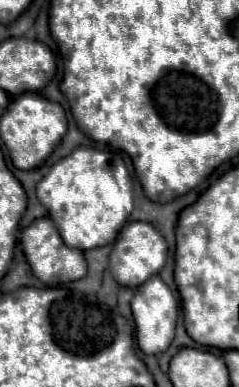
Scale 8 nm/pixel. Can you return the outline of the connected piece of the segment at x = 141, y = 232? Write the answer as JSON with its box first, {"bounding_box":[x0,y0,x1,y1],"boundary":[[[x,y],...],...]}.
{"bounding_box":[110,222,168,288],"boundary":[[[128,222],[112,252],[110,252],[110,272],[112,276],[116,278],[118,284],[122,286],[128,286],[128,288],[136,288],[140,286],[142,282],[146,282],[150,276],[158,274],[166,262],[166,252],[168,252],[168,246],[166,246],[166,240],[162,238],[162,234],[148,222]]]}

